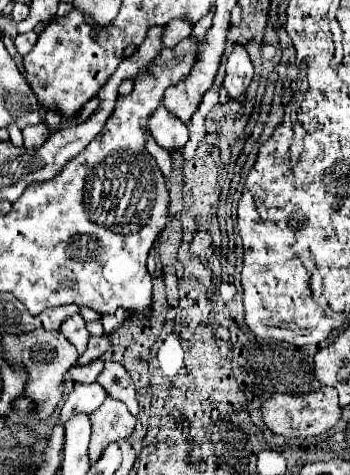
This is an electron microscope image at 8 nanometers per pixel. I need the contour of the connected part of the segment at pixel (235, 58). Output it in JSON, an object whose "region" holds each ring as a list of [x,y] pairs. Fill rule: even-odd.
{"region":[[[234,44],[232,54],[226,60],[226,76],[224,76],[224,88],[228,90],[230,98],[240,96],[248,88],[252,74],[254,74],[252,62],[244,44]]]}

